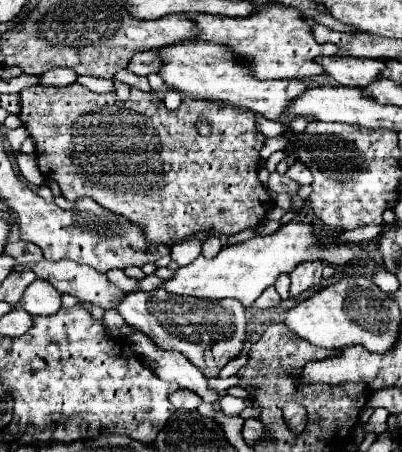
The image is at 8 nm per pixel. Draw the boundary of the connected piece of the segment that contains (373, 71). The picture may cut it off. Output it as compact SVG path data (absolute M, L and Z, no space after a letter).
M348 55L320 57L316 61L324 67L326 75L336 79L336 83L352 87L366 87L368 83L378 79L380 71L384 69L384 61L380 59L360 59Z

